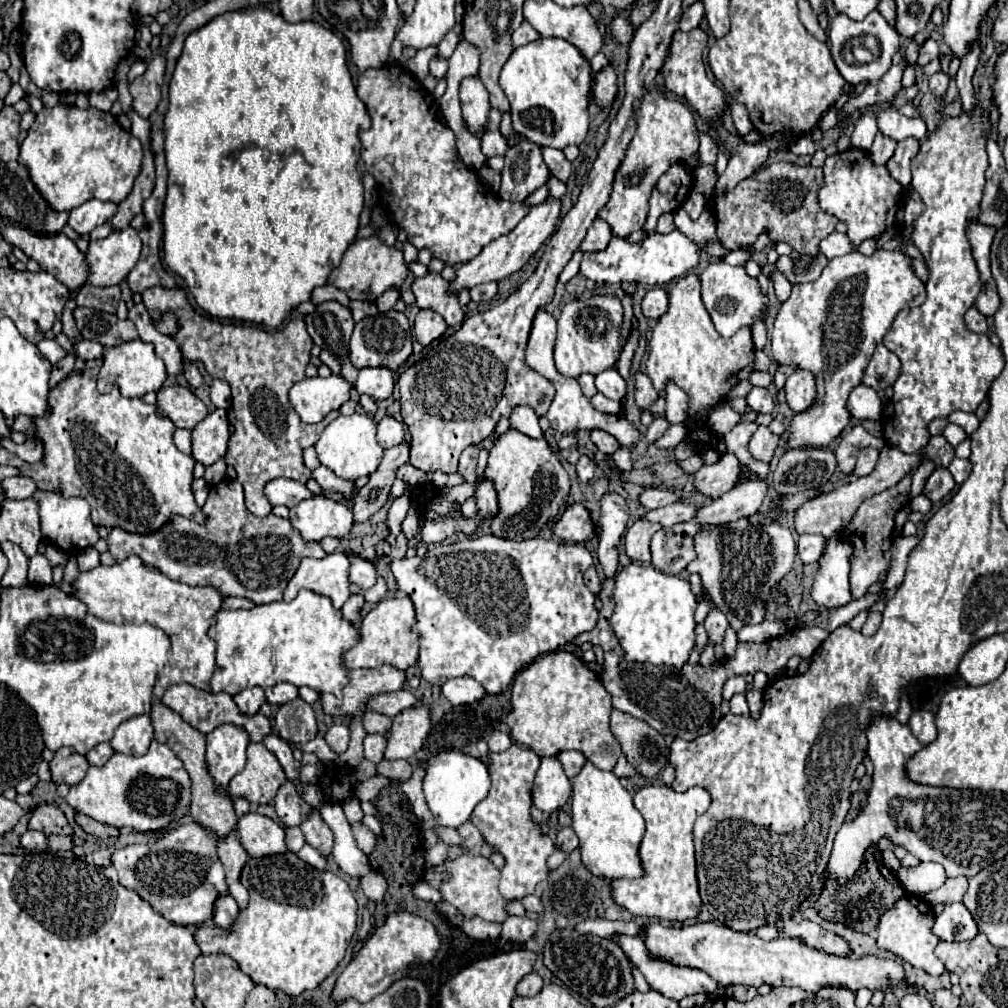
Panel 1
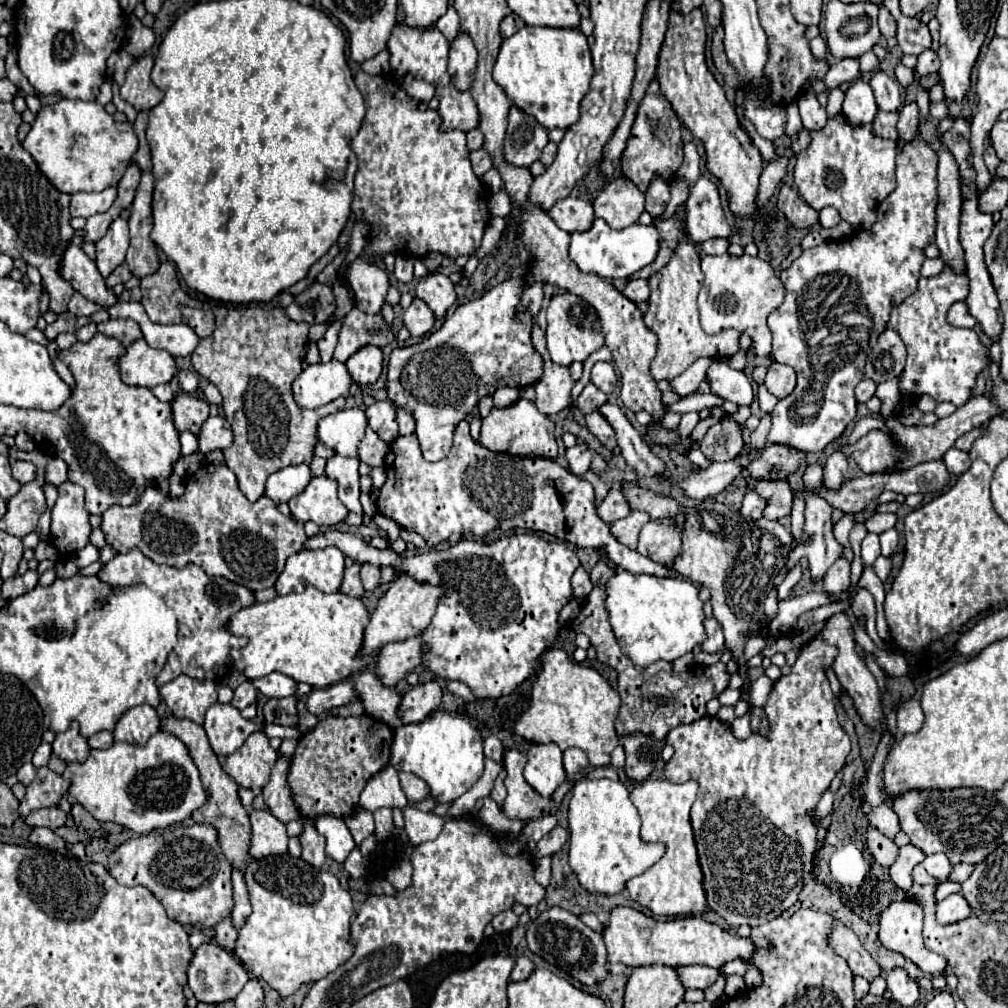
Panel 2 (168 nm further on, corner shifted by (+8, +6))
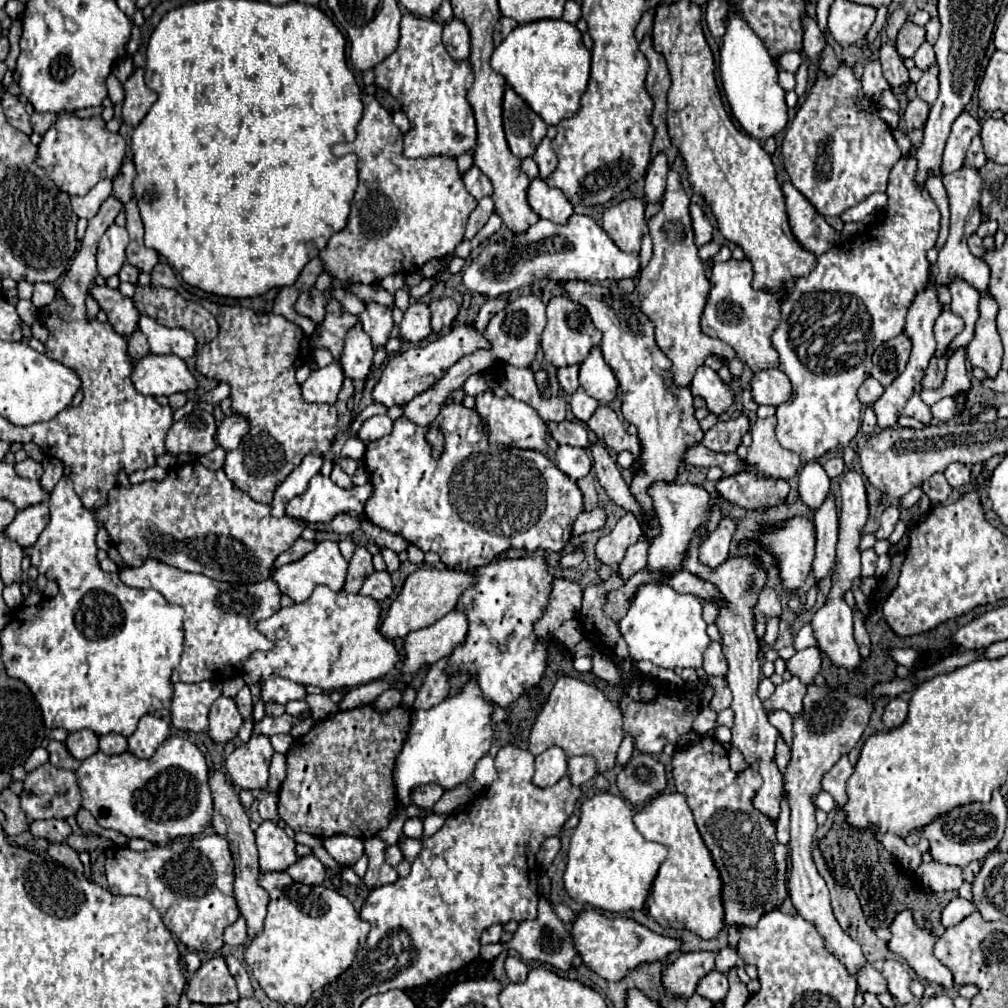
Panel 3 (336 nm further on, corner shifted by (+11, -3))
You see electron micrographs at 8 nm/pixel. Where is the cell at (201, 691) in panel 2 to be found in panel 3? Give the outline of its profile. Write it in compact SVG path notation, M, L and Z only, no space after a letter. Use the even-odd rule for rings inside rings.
M214 681L174 683L170 707L172 725L180 731L200 733L208 729L210 705L222 695L222 685Z

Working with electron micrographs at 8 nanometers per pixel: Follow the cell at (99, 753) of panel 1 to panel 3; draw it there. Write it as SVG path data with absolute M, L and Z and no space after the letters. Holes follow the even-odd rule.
M116 733L104 735L104 737L100 737L98 747L100 747L100 751L102 751L104 755L124 753L124 751L126 751L126 737L124 737L124 735L116 735Z

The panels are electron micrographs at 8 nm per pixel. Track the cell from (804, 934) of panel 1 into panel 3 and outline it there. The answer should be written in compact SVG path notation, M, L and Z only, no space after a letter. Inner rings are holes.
M864 963L864 967L860 967L860 971L856 973L856 981L858 981L860 991L868 991L868 993L874 993L874 995L886 991L884 977L870 963Z

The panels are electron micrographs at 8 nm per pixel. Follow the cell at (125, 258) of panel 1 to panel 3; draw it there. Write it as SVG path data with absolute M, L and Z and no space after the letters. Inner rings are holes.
M110 225L100 239L100 245L98 245L98 273L104 279L118 275L118 271L126 259L124 257L126 245L128 245L126 227Z

